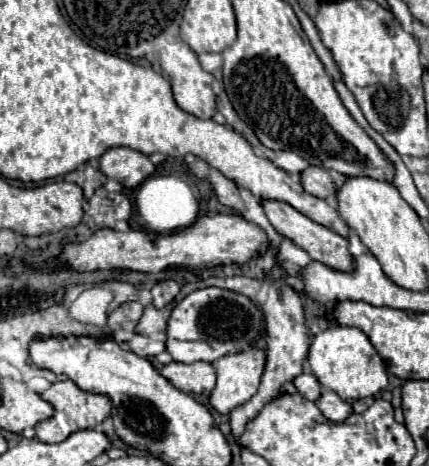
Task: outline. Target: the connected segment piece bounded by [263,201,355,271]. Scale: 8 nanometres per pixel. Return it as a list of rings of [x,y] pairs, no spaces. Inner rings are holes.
[[[263,201],[263,211],[265,211],[267,219],[271,221],[271,225],[283,237],[291,239],[295,245],[299,245],[303,251],[307,251],[313,261],[327,263],[327,267],[335,267],[335,271],[351,271],[351,267],[355,267],[355,259],[349,253],[349,241],[345,237],[341,237],[339,233],[311,221],[309,217],[305,217],[303,213],[299,213],[297,209],[293,209],[291,205],[287,205],[283,201]]]

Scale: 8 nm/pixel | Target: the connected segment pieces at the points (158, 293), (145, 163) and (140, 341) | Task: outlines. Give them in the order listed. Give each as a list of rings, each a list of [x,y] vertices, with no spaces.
[[[161,281],[151,289],[153,305],[155,309],[163,309],[167,303],[173,301],[173,297],[179,293],[179,285],[175,281]]]
[[[113,147],[99,157],[99,169],[109,179],[115,179],[123,187],[131,189],[147,179],[155,171],[155,165],[149,161],[147,155],[135,149]]]
[[[135,333],[129,341],[129,349],[141,357],[155,357],[157,353],[164,352],[166,349],[163,341],[155,341],[147,335],[141,335],[141,333]]]

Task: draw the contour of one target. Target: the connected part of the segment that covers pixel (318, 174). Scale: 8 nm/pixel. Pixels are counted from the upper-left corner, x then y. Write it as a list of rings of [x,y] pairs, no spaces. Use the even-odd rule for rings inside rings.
[[[307,167],[303,173],[301,173],[301,183],[303,183],[303,189],[319,199],[327,199],[331,195],[337,195],[339,187],[337,183],[333,181],[333,177],[323,169],[323,167]]]

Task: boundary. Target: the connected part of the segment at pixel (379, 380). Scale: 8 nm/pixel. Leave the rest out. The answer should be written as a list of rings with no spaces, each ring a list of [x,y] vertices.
[[[337,325],[337,327],[329,327],[329,329],[321,331],[311,341],[307,359],[311,363],[311,369],[313,369],[313,375],[317,377],[317,381],[323,387],[335,391],[347,403],[353,403],[353,401],[365,399],[365,397],[373,397],[387,387],[385,363],[373,349],[369,337],[357,327]]]

